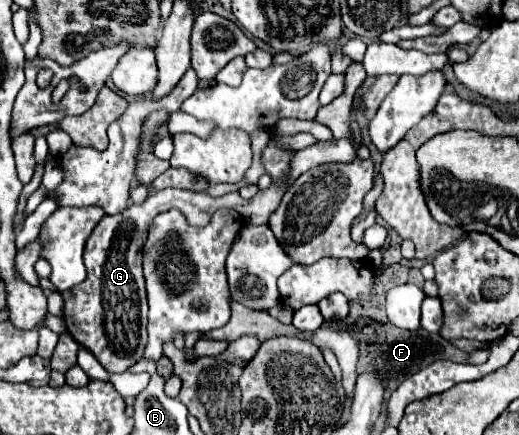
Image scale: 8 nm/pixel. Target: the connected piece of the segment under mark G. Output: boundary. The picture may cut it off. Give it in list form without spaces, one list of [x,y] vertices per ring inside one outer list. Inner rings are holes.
[[[355,119],[351,121],[351,127],[353,127],[351,139],[317,142],[311,147],[295,151],[289,163],[289,173],[287,173],[289,179],[285,177],[285,183],[273,181],[267,189],[259,189],[253,199],[245,200],[239,197],[237,191],[225,194],[223,197],[211,197],[207,193],[195,193],[185,189],[161,189],[161,191],[149,191],[143,203],[139,205],[131,203],[125,211],[121,211],[121,215],[105,215],[85,243],[83,261],[87,267],[87,279],[61,293],[65,301],[63,307],[65,327],[71,333],[71,337],[79,345],[91,349],[91,353],[109,373],[127,371],[141,359],[147,343],[147,295],[141,269],[141,255],[147,239],[147,229],[153,217],[159,215],[161,211],[177,207],[187,217],[189,225],[205,227],[217,209],[233,209],[249,223],[265,225],[269,221],[269,215],[279,207],[285,191],[293,185],[293,181],[299,175],[323,163],[337,163],[337,161],[347,163],[357,157],[355,149],[361,143],[361,135]]]

